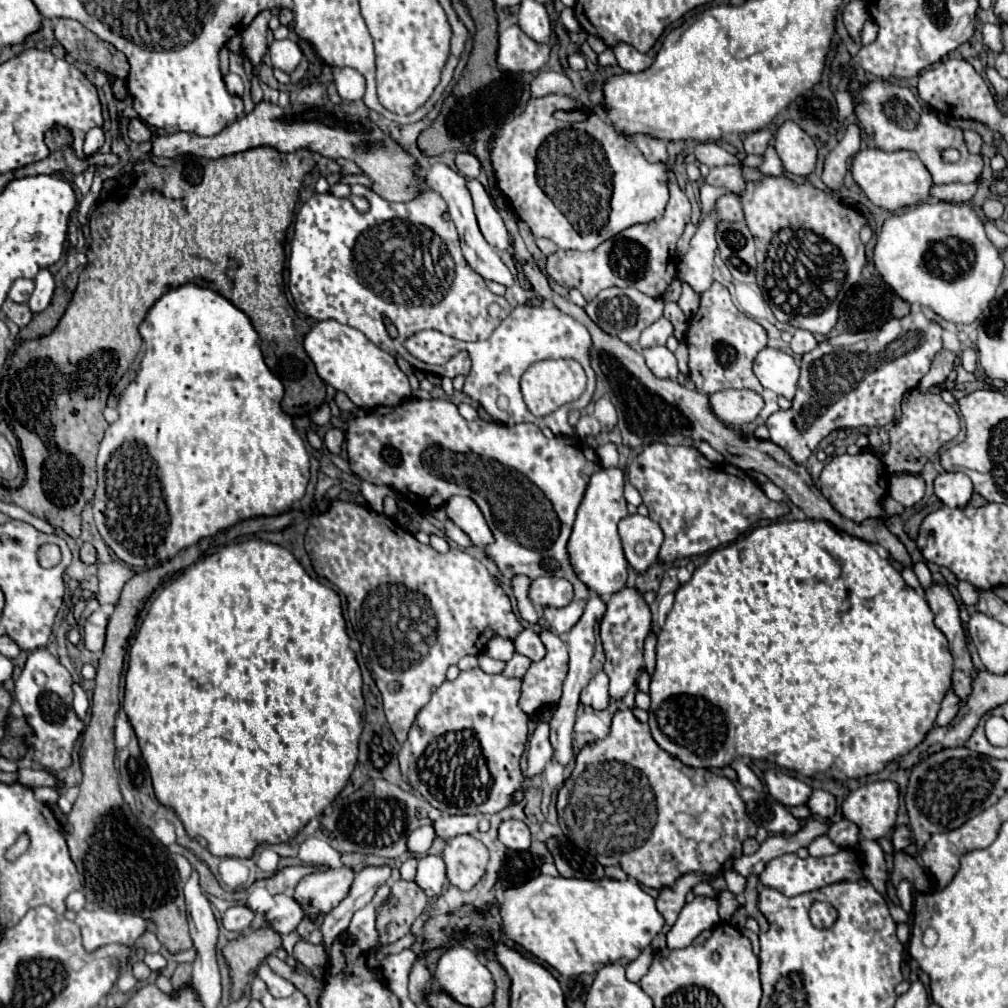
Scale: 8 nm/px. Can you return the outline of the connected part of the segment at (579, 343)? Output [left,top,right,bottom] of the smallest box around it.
[462,305,596,437]

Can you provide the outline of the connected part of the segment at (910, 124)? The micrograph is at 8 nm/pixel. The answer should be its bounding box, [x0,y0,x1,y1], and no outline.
[854,81,982,185]

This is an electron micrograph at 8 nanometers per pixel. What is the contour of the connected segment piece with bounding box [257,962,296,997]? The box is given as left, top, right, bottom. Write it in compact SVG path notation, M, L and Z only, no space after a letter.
M265 962L259 966L257 975L266 983L268 990L274 997L288 997L288 995L292 995L292 991L296 989L296 987L294 987L292 983L288 983L284 977L276 975Z

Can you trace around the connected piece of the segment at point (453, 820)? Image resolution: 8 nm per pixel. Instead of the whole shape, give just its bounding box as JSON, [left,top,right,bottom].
[434,815,478,841]

